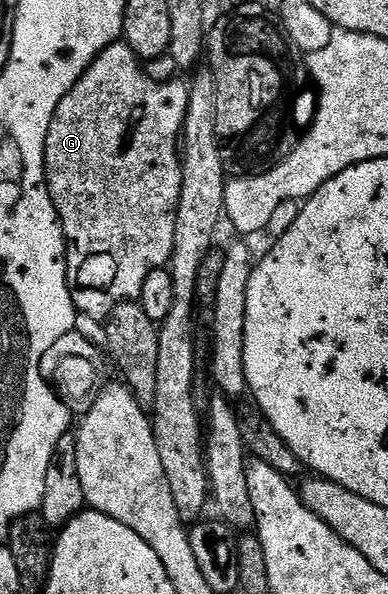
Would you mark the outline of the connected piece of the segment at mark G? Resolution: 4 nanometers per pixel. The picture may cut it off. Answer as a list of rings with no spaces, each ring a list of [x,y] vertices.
[[[116,42],[108,46],[88,66],[87,72],[76,82],[73,90],[69,90],[65,98],[61,98],[53,114],[53,122],[49,126],[45,146],[47,189],[55,203],[59,221],[63,223],[63,234],[67,237],[67,281],[71,287],[75,311],[102,321],[106,321],[107,317],[122,304],[138,301],[141,290],[145,286],[145,278],[149,278],[153,270],[167,268],[174,254],[174,226],[182,190],[181,137],[190,94],[186,83],[182,84],[179,80],[154,80],[142,67],[146,68],[126,42]]]

